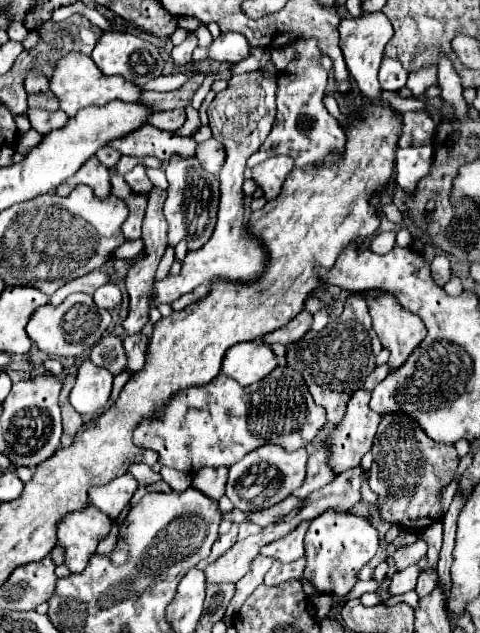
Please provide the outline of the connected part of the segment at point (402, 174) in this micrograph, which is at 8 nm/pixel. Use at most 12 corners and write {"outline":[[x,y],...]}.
{"outline":[[434,147],[396,151],[396,183],[408,193],[432,165]]}

